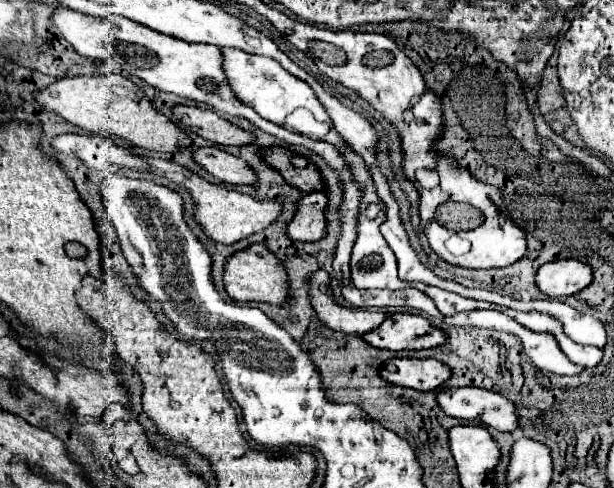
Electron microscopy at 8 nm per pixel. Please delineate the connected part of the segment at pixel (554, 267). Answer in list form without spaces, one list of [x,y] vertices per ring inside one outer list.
[[[561,259],[545,263],[537,271],[537,287],[541,293],[557,299],[565,295],[575,295],[589,287],[593,281],[593,271],[587,263],[577,259]]]

